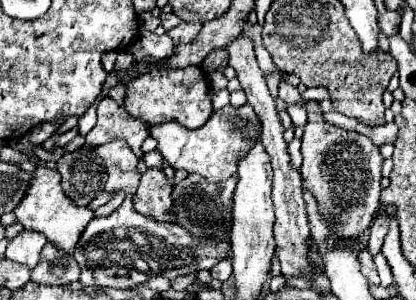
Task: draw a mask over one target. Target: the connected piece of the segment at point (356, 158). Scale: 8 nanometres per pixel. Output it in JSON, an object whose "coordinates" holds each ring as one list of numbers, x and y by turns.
{"coordinates":[[306,100,306,110,308,122,302,136,304,164,300,168,302,188,314,194,318,212,326,222,330,222,336,234,358,236,370,228,380,206,380,168,384,158,368,136,326,122,318,100]]}

